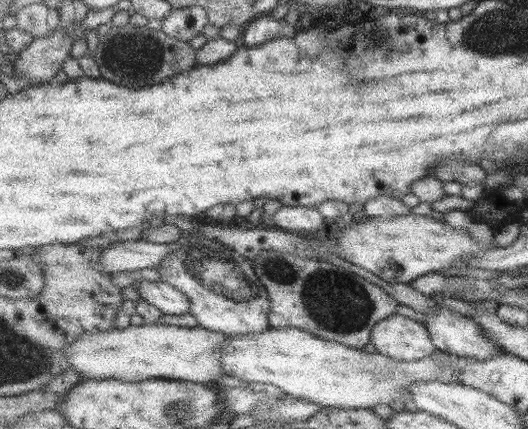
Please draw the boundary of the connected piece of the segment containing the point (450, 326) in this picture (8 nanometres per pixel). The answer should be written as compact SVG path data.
M433 307L432 310L431 313L426 315L426 327L438 352L475 358L479 361L485 361L487 358L493 357L497 352L505 352L500 345L493 343L485 336L483 328L473 319L467 316L463 317L461 313L455 313L455 311L444 307Z

